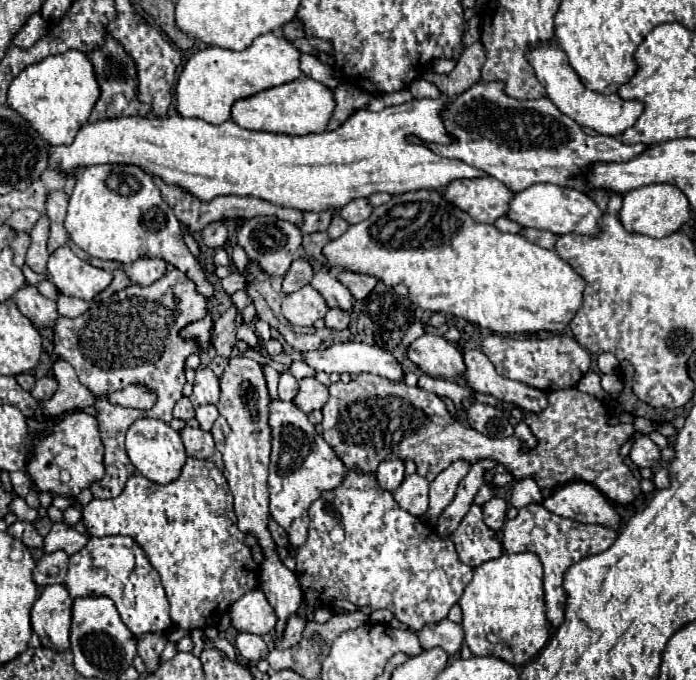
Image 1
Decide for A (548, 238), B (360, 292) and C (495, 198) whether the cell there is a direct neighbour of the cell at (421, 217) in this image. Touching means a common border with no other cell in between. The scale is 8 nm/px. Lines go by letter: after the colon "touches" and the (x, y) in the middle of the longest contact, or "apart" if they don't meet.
A: touches (535, 242)
B: touches (362, 274)
C: touches (463, 210)

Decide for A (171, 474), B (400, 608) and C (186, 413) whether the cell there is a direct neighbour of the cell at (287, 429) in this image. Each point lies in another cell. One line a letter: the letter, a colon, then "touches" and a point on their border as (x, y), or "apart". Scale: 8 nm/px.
A: apart
B: touches (312, 503)
C: apart

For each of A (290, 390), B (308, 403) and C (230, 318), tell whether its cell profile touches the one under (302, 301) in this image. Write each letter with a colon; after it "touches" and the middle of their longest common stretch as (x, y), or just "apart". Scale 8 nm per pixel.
A: apart
B: apart
C: apart

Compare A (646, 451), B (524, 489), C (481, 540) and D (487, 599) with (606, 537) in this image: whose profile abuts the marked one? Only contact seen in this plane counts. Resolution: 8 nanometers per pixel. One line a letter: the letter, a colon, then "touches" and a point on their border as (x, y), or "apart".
A: apart
B: touches (530, 504)
C: touches (501, 543)
D: touches (542, 580)

